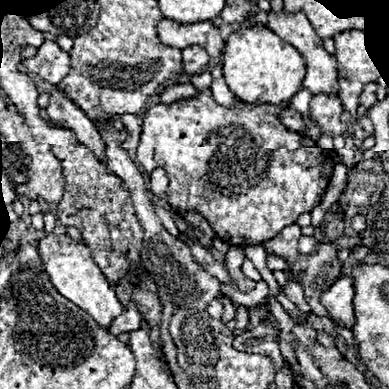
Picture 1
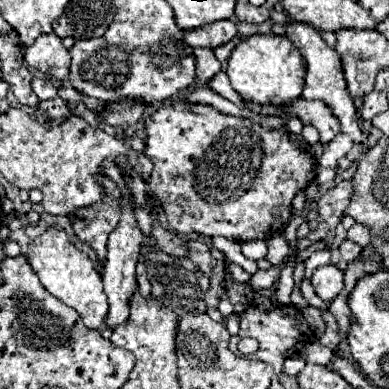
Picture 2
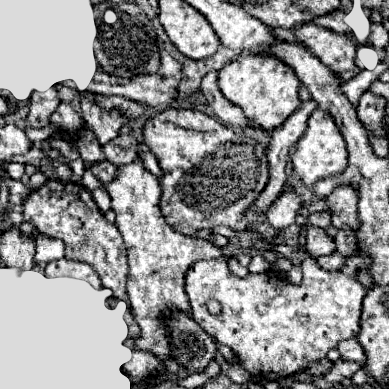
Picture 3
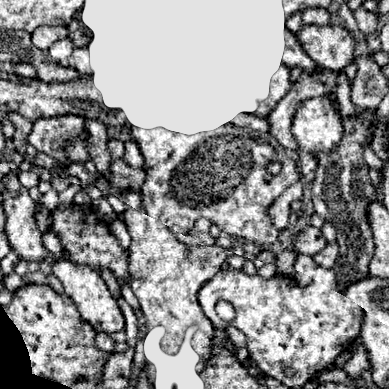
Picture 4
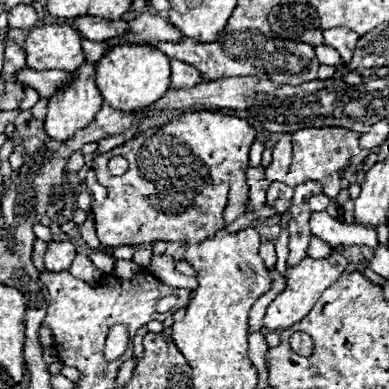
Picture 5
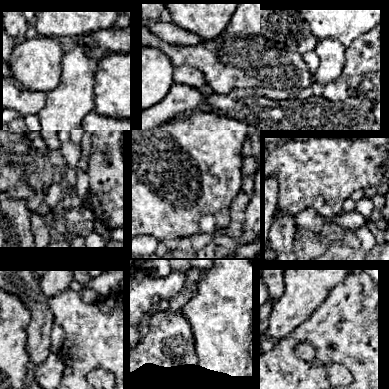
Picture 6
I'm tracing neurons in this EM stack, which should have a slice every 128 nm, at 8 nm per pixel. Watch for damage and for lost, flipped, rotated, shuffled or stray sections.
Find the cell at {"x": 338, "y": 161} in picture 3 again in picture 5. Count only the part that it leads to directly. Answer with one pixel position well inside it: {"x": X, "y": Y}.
{"x": 70, "y": 109}

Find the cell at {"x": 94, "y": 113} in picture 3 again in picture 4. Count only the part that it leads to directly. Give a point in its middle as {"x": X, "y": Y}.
{"x": 98, "y": 131}

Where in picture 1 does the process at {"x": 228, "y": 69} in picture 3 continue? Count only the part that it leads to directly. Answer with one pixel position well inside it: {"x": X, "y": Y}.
{"x": 262, "y": 68}

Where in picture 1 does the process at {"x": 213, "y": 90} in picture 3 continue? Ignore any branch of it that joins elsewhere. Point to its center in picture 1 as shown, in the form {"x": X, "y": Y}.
{"x": 194, "y": 59}

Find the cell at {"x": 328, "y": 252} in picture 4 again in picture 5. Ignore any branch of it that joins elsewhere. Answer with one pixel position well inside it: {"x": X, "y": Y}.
{"x": 39, "y": 247}

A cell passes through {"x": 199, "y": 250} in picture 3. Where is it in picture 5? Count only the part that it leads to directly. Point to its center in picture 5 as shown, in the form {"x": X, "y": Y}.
{"x": 213, "y": 337}

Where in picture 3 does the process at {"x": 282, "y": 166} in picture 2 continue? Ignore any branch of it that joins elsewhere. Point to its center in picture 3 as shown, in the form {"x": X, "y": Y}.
{"x": 211, "y": 176}

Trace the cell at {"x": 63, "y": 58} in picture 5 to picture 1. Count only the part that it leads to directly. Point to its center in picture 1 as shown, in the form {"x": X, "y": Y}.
{"x": 361, "y": 58}

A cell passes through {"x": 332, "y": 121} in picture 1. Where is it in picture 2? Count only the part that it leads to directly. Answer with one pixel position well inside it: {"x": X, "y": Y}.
{"x": 311, "y": 113}

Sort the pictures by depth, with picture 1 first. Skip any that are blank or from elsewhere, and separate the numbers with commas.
1, 2, 6, 5, 4, 3

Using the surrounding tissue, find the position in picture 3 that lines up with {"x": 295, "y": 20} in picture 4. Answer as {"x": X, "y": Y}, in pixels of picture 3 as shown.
{"x": 305, "y": 25}

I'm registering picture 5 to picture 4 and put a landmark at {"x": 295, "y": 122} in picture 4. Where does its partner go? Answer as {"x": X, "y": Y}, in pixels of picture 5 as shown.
{"x": 91, "y": 125}

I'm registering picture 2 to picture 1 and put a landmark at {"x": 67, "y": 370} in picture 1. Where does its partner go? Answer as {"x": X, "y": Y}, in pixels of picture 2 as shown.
{"x": 58, "y": 370}

